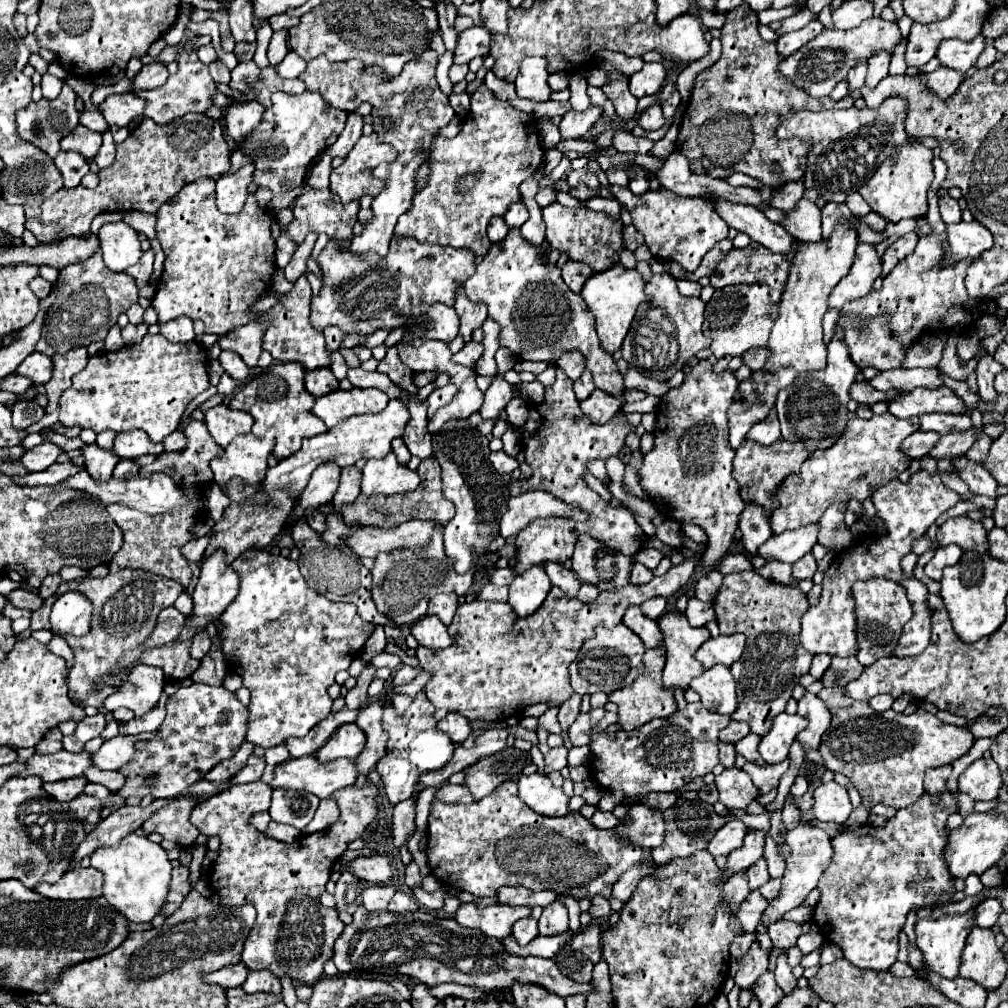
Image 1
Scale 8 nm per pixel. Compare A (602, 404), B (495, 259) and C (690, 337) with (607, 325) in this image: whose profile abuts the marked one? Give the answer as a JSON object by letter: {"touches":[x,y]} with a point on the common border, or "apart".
{"A":"apart","B":{"touches":[594,325]},"C":{"touches":[644,292]}}

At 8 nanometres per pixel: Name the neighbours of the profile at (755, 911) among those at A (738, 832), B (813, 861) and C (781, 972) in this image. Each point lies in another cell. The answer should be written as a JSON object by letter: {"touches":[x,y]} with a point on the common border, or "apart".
{"A":"apart","B":{"touches":[764,910]},"C":"apart"}

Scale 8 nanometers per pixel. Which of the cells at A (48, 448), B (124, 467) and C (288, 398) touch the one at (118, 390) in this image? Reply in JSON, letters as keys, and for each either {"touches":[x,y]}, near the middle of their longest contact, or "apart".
{"A":"apart","B":"apart","C":"apart"}

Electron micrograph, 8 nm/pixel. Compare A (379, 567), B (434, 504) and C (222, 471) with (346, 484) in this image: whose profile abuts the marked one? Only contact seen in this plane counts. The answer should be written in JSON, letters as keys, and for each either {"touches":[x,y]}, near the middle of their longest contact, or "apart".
{"A":"apart","B":{"touches":[350,502]},"C":"apart"}

